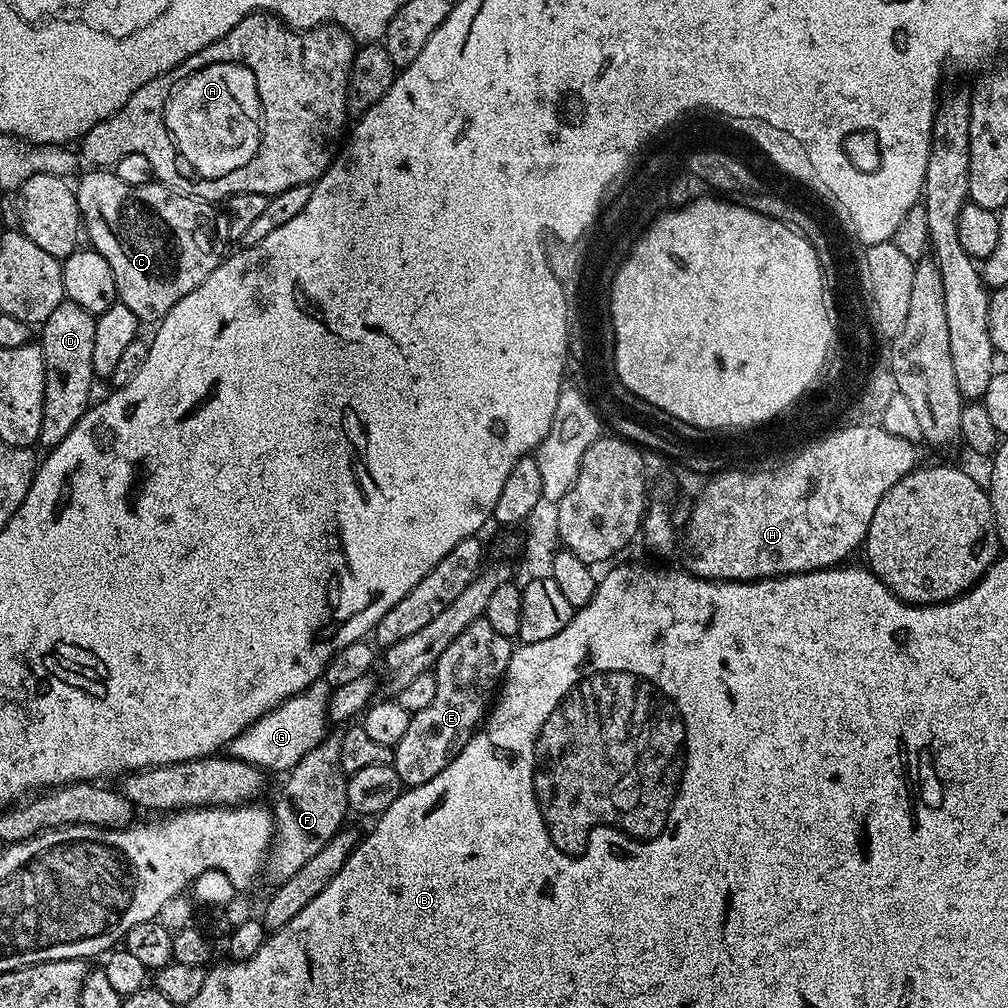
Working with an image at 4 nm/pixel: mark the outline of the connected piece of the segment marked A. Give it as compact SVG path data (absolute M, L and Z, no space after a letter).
M243 60L209 61L207 66L192 68L190 72L176 76L162 118L162 126L172 140L174 150L174 163L167 183L173 192L194 198L195 188L228 179L232 172L243 171L252 164L252 160L256 160L256 156L260 156L260 148L264 148L264 124L267 124L264 107L258 98L260 81L260 77L256 77L254 70L250 70Z

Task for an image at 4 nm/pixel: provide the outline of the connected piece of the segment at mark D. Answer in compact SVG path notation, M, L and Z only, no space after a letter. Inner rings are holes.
M65 298L38 328L38 343L44 355L44 421L40 427L39 447L51 450L74 430L90 407L92 359L96 316ZM40 336L40 337L39 337Z

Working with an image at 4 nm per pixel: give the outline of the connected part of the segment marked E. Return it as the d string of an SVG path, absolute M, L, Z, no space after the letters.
M483 618L471 622L446 647L434 667L434 699L426 710L412 713L410 727L392 749L391 765L401 785L408 788L422 786L422 782L430 782L430 778L442 774L442 770L458 758L462 746L466 746L476 729L481 727L501 687L513 651L513 641L498 634L498 630Z

